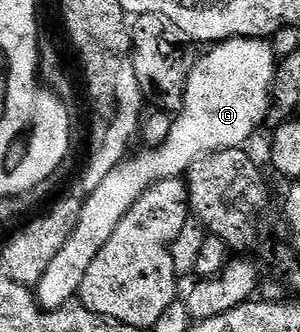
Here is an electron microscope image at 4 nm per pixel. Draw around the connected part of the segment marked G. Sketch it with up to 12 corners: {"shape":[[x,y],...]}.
{"shape":[[229,38],[193,65],[166,140],[83,199],[34,288],[79,295],[94,256],[158,182],[265,125],[278,58]]}

